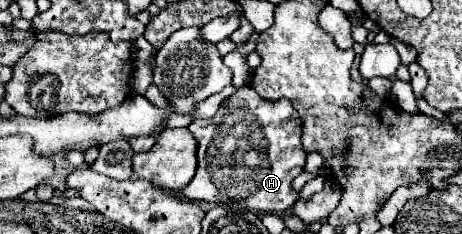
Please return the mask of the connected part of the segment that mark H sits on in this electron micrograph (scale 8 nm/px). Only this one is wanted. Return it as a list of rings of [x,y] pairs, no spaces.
[[[240,87],[230,99],[226,99],[214,117],[194,119],[188,125],[198,141],[198,171],[194,179],[182,189],[184,197],[190,201],[208,201],[224,207],[242,207],[250,211],[278,213],[292,207],[300,193],[294,191],[292,181],[304,171],[306,151],[302,147],[302,121],[294,111],[292,103],[286,99],[268,101],[262,99],[252,87]]]

